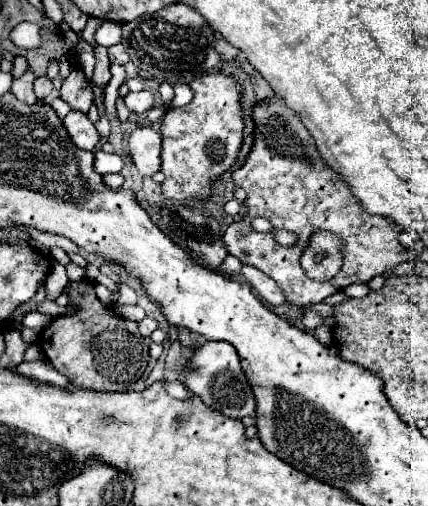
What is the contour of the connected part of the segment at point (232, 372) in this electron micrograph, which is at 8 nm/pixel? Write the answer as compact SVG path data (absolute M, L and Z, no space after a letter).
M206 342L200 348L196 348L188 358L188 366L182 370L180 380L192 394L200 396L206 406L222 412L228 418L254 416L254 394L246 382L236 350L228 342Z

